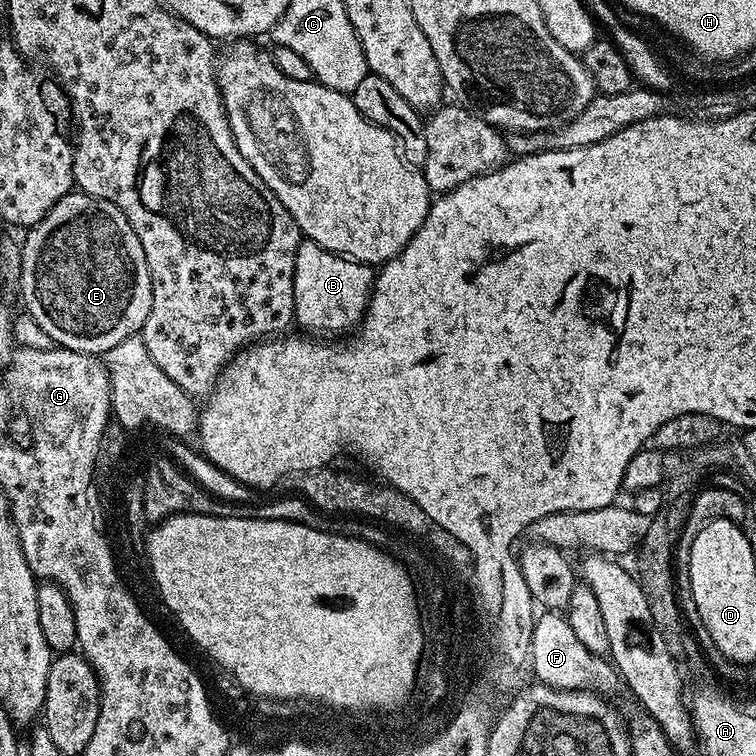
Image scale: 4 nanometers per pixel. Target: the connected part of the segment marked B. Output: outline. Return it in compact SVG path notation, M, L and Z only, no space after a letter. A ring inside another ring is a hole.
M301 239L298 254L294 256L295 323L309 328L304 330L312 334L347 333L355 329L363 321L368 299L372 297L373 279L373 265L354 260L351 256L340 256L318 246L313 240Z

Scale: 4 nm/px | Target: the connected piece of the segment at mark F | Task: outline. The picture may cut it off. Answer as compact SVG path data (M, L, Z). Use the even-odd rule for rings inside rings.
M544 610L535 617L532 626L532 672L537 681L548 684L552 688L578 688L597 694L609 694L619 683L619 675L612 662L586 650L582 642L578 642L574 630L570 630L567 615L556 610Z

